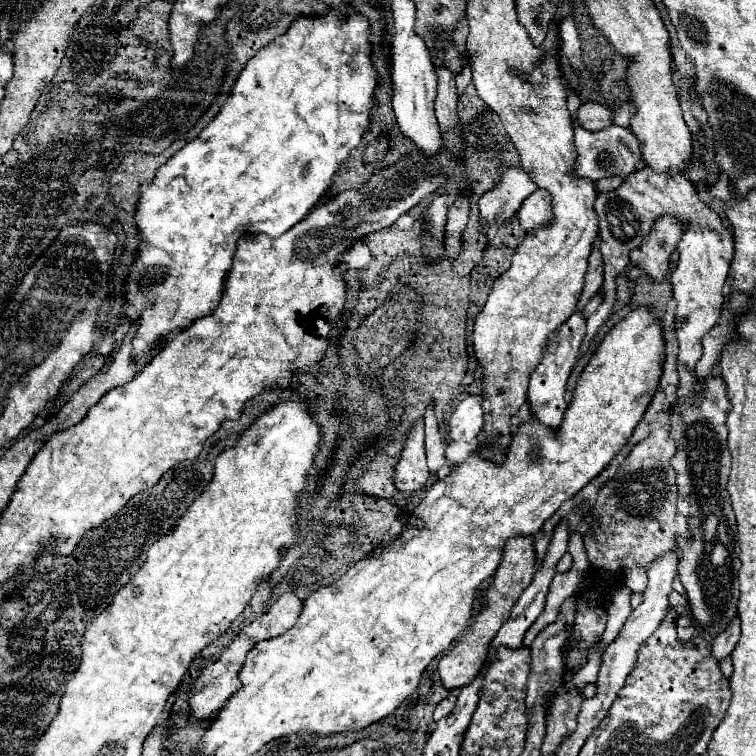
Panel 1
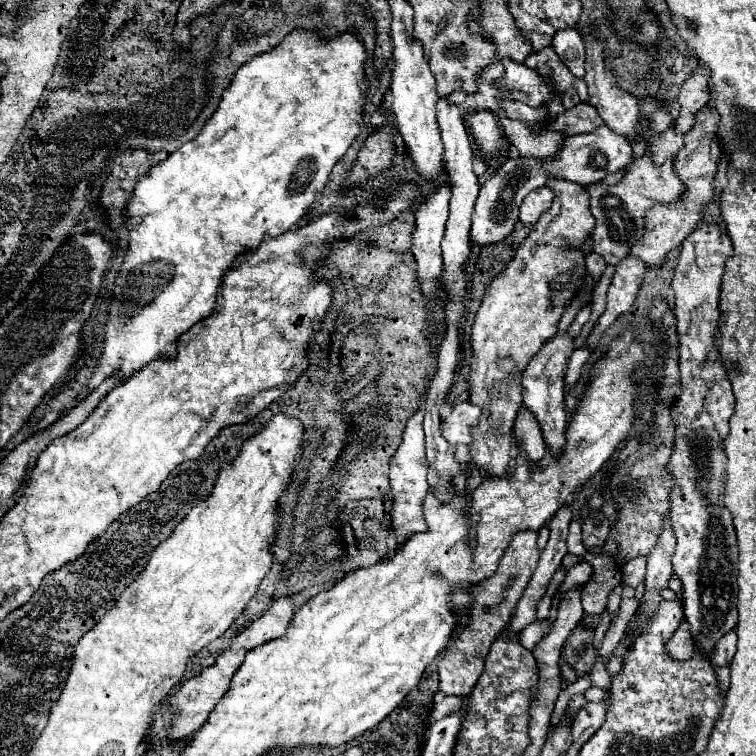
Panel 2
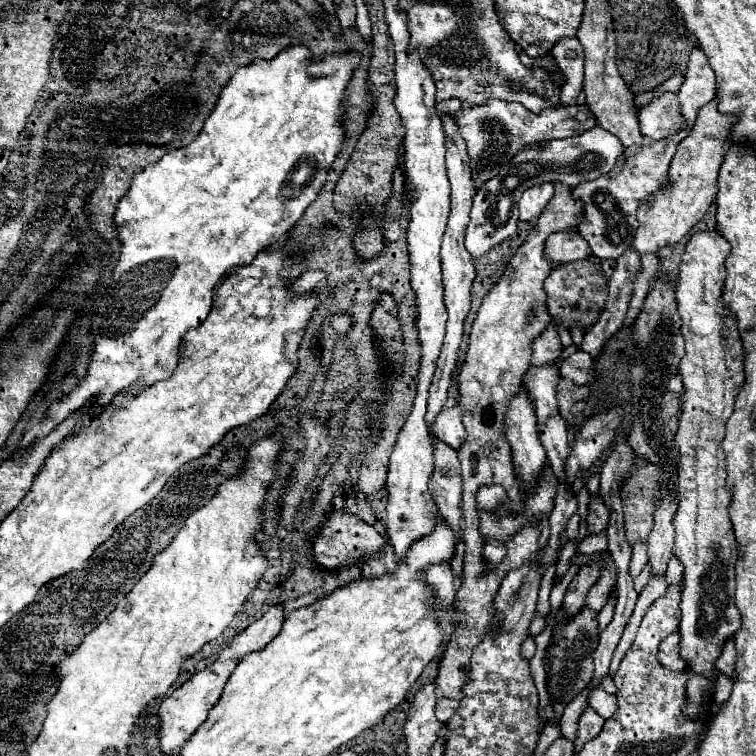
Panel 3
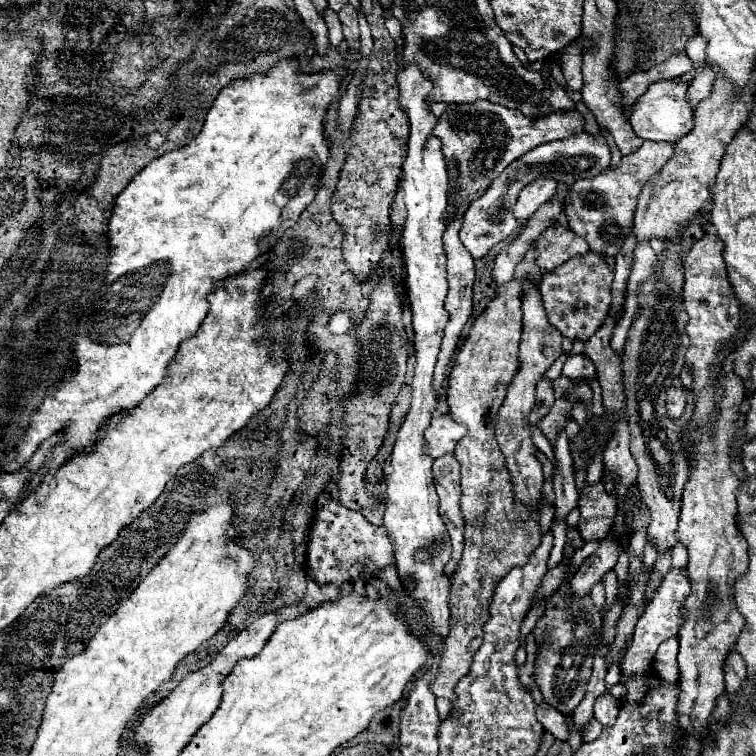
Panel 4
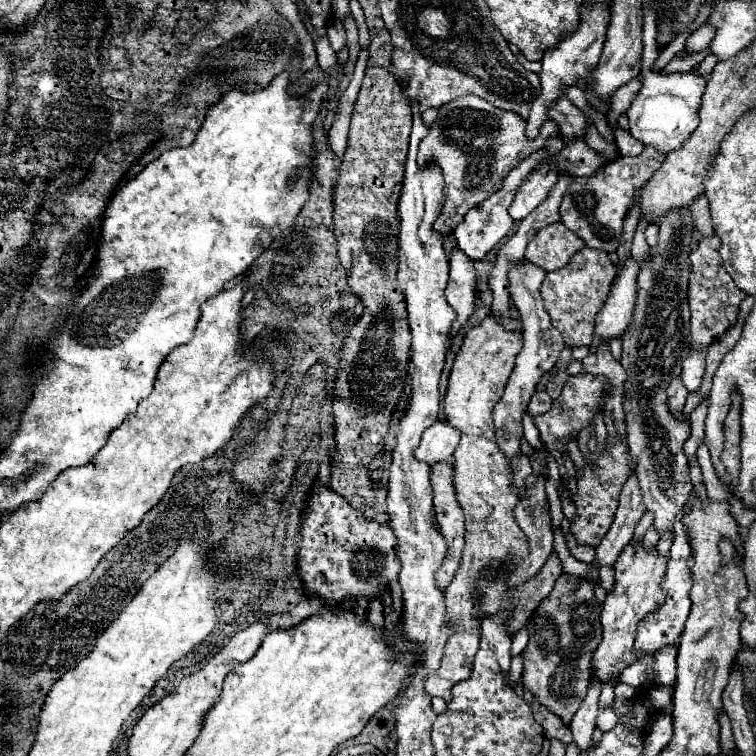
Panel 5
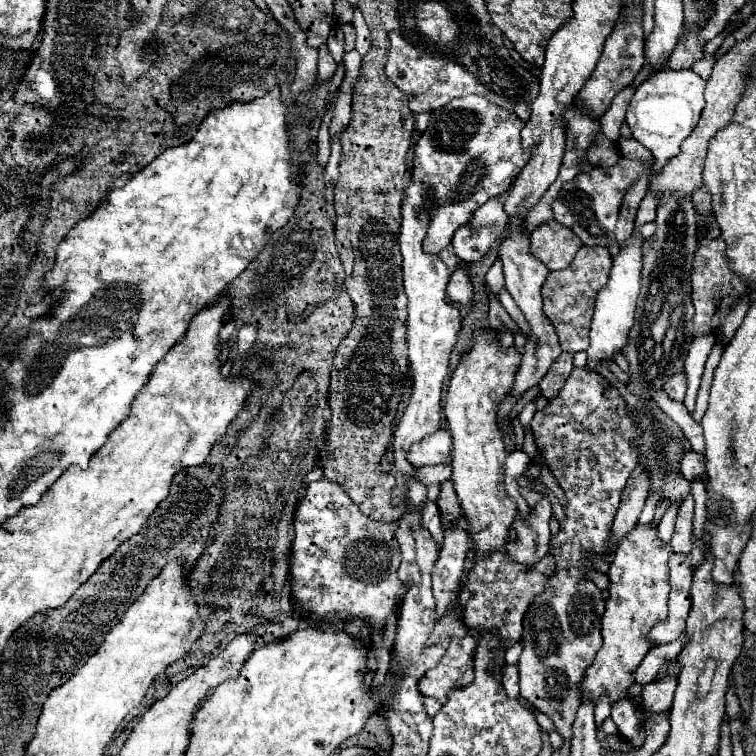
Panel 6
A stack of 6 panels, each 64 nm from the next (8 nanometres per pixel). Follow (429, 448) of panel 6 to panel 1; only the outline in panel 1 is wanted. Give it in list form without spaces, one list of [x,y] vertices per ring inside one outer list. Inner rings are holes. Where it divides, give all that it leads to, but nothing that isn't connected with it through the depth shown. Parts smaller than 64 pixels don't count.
[[[470,394],[466,400],[458,404],[450,418],[450,438],[472,442],[482,426],[484,426],[484,410],[482,410],[482,394]]]

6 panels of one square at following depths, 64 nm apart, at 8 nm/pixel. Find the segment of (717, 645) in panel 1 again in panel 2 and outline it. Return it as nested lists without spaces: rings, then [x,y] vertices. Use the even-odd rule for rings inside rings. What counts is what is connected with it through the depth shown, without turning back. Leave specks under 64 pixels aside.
[[[732,628],[732,632],[726,632],[716,642],[716,648],[714,648],[712,658],[710,658],[714,666],[728,666],[730,664],[730,660],[736,654],[736,640],[738,640],[738,634],[736,634],[736,628]]]

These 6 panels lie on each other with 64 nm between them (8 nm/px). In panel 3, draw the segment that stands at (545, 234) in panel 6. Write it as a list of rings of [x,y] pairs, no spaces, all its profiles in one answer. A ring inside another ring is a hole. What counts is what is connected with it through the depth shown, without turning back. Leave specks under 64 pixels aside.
[[[556,232],[546,242],[546,256],[554,264],[584,260],[590,254],[592,252],[588,248],[588,242],[576,232]]]

